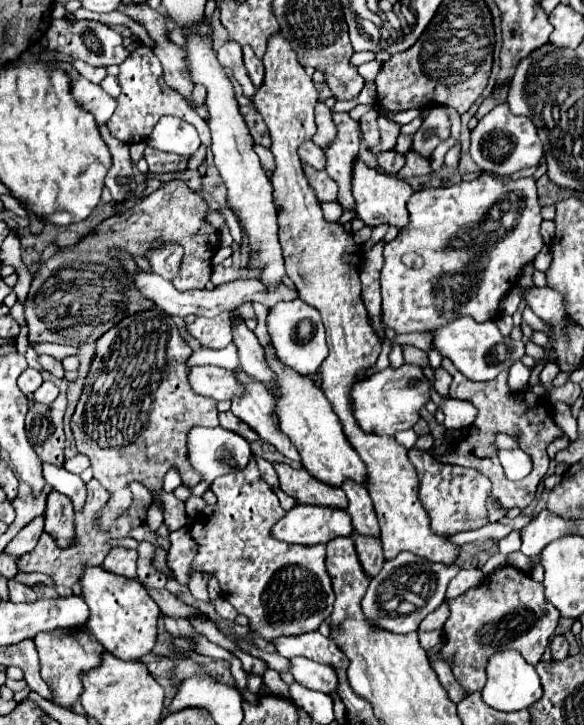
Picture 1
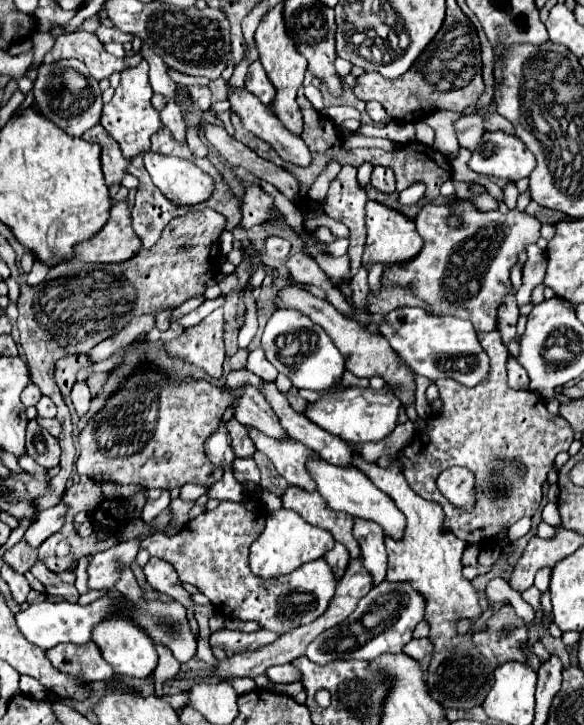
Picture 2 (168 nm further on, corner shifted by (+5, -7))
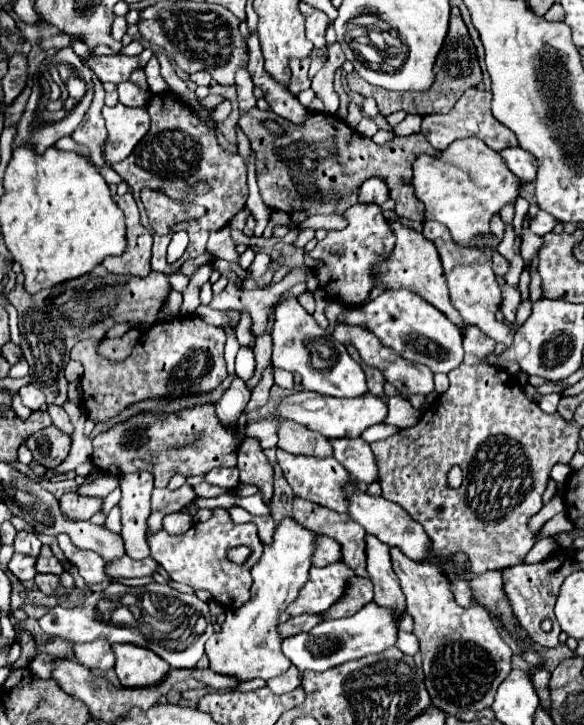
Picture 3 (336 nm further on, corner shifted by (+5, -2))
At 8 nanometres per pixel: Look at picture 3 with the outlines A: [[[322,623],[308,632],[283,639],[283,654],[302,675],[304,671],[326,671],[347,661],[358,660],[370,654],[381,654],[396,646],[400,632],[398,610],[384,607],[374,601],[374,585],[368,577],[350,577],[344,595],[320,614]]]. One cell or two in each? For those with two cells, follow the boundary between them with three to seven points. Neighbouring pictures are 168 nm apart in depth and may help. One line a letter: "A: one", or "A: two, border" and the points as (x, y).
A: two, border (373, 600), (369, 600), (348, 616), (322, 621)

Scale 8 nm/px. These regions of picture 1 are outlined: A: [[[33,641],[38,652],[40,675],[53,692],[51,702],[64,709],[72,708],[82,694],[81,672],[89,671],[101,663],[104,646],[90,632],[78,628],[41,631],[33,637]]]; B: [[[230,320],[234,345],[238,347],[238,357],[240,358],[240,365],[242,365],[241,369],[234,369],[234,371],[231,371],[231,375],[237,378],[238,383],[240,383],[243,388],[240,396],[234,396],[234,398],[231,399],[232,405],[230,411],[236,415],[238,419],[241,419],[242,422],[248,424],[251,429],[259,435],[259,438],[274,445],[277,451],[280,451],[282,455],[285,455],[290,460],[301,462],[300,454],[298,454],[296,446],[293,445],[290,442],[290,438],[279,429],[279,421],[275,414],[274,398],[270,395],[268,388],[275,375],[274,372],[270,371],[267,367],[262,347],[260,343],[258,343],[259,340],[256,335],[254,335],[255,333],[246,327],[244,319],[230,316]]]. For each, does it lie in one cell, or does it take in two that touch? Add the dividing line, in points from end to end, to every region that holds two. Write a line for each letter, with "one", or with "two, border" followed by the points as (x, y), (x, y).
A: one
B: two, border (241, 369), (254, 377), (267, 387)

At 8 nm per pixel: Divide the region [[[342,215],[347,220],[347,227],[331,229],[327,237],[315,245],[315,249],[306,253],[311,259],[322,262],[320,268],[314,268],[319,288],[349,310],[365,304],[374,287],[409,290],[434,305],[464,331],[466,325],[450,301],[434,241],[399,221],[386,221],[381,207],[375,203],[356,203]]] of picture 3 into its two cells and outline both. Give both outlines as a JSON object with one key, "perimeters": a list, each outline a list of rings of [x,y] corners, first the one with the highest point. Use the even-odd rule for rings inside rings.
{"perimeters":[[[[356,203],[342,215],[347,220],[347,227],[331,229],[327,237],[306,254],[311,259],[322,262],[320,268],[314,268],[318,287],[324,289],[332,300],[352,310],[365,304],[369,292],[374,289],[371,267],[393,249],[394,236],[390,227],[386,225],[381,207],[375,203]]],[[[386,221],[394,236],[394,247],[390,253],[371,267],[371,276],[374,278],[374,287],[383,287],[385,290],[405,289],[434,305],[444,313],[452,323],[464,331],[465,323],[459,312],[453,308],[449,298],[448,285],[442,269],[442,263],[434,241],[426,239],[422,233],[402,225],[399,221]]]]}

